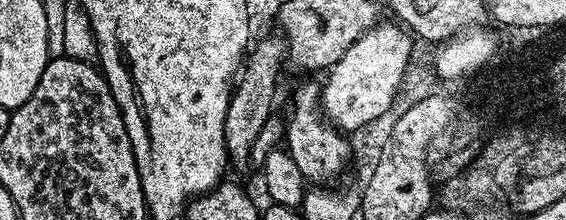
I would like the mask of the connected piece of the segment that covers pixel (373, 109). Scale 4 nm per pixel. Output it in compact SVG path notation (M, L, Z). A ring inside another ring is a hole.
M377 24L373 26L371 30L368 30L346 50L346 54L341 60L329 67L326 76L328 80L327 82L325 80L321 87L321 109L324 111L325 117L337 129L351 134L388 111L392 100L396 95L399 95L406 80L404 76L408 70L408 61L412 58L412 41L414 41L414 38L403 25L395 25L383 26L383 24Z

